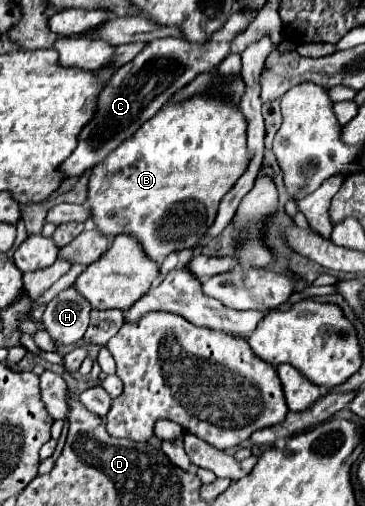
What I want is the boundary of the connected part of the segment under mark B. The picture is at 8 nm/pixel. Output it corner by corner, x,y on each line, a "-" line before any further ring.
199,94
182,103
168,103
94,167
88,189
92,221
108,237
120,233
134,235
154,261
162,261
172,251
190,251
214,221
220,199
246,171
250,157
252,153
246,147
246,119
230,99

